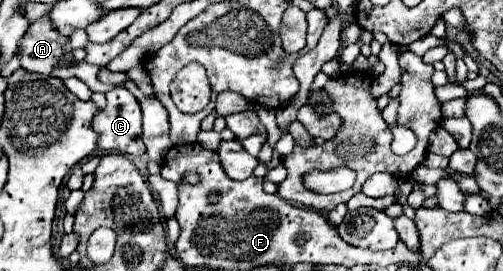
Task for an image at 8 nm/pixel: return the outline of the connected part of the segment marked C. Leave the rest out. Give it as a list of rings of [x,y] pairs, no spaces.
[[[113,87],[107,93],[107,107],[93,117],[93,129],[99,133],[97,151],[145,153],[141,139],[141,107],[125,87]]]

